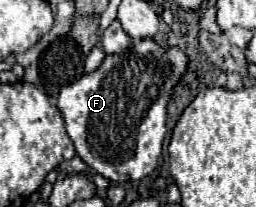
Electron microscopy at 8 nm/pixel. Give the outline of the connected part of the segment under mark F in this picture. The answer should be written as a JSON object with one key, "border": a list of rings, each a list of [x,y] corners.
{"border":[[[145,38],[133,44],[123,54],[105,56],[103,64],[89,74],[83,74],[77,82],[61,88],[57,108],[63,114],[67,134],[77,150],[77,156],[97,174],[111,182],[141,180],[151,174],[161,154],[163,138],[167,134],[167,104],[175,86],[181,82],[189,66],[189,56],[179,46],[163,46],[153,38]]]}

